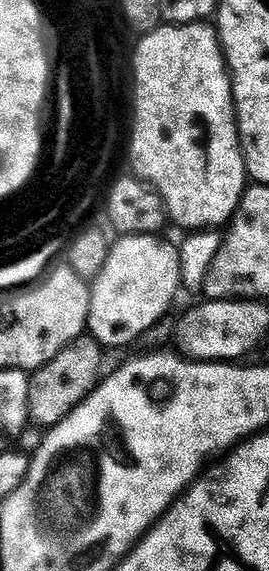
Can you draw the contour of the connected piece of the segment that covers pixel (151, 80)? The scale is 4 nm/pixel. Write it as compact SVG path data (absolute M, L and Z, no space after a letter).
M202 21L200 23L178 23L176 25L162 25L154 29L154 31L150 32L153 36L153 39L147 39L144 43L144 46L141 46L141 51L139 56L137 57L137 80L140 83L140 90L138 92L138 128L137 128L137 143L136 143L136 151L134 154L130 155L128 162L133 165L136 178L140 179L142 183L153 188L154 191L160 195L162 201L165 203L165 210L167 212L168 218L170 220L173 219L178 223L181 227L186 227L186 232L194 233L194 232L204 232L206 229L221 229L219 227L223 226L224 228L226 224L233 219L236 212L239 210L241 206L241 201L247 190L247 172L245 170L245 151L243 150L243 136L239 130L239 120L237 117L237 109L233 102L233 77L229 69L229 65L225 59L225 49L221 43L221 36L217 34L216 26L210 25L208 22Z

